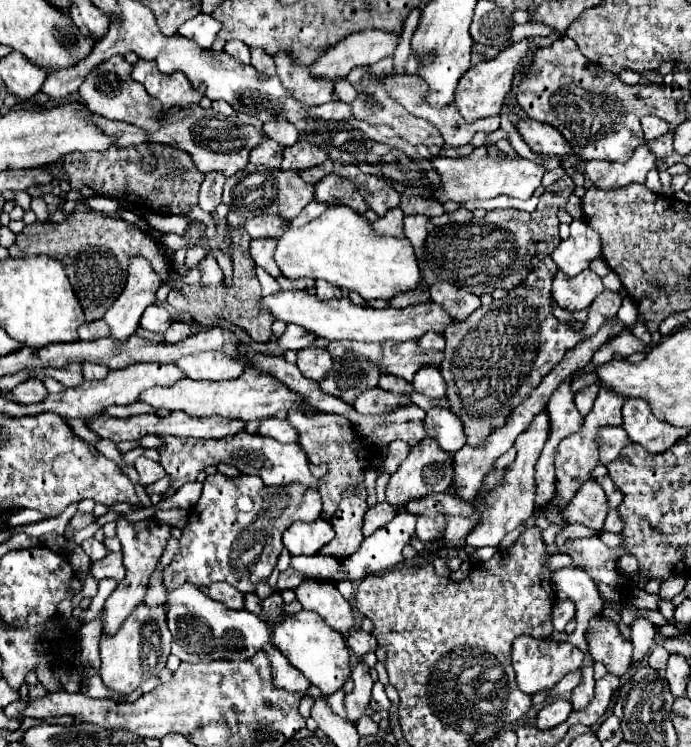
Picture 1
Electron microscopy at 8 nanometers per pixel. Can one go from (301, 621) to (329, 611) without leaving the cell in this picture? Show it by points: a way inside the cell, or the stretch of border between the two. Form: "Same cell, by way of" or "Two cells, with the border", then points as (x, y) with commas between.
Two cells, with the border (302, 609), (311, 610), (319, 614), (320, 618), (332, 630), (345, 635)

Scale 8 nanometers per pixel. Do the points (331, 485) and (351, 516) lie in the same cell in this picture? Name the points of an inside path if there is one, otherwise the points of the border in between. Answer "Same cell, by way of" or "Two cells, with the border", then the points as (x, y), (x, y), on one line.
Two cells, with the border (329, 521), (338, 509), (341, 495), (349, 487), (358, 487), (358, 490), (366, 497)

